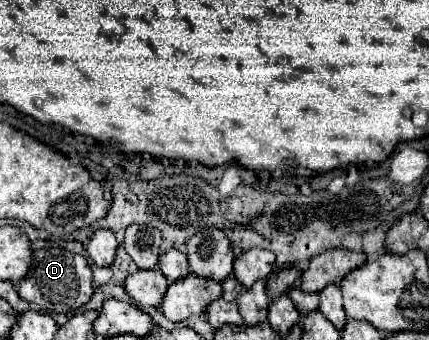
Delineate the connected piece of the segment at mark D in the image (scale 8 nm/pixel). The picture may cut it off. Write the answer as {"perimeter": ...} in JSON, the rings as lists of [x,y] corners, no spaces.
{"perimeter":[[[42,248],[34,252],[32,268],[28,276],[20,280],[18,292],[24,300],[36,302],[46,312],[76,312],[80,310],[92,296],[92,270],[84,256],[70,252],[70,250],[56,250],[56,248]]]}

